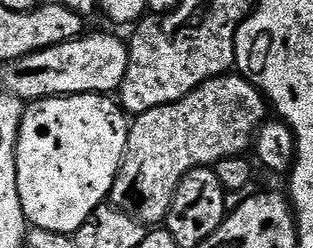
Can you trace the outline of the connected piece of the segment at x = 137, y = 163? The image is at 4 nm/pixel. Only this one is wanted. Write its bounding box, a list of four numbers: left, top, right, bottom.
[111,73,270,225]

